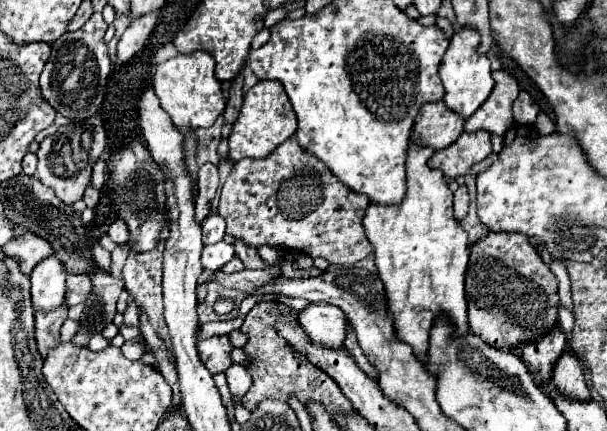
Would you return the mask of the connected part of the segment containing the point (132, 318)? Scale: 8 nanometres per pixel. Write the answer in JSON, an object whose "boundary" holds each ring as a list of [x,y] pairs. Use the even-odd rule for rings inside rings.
{"boundary":[[[130,295],[130,297],[128,297],[128,307],[126,307],[126,311],[124,311],[124,323],[138,327],[138,315],[140,315],[140,309],[138,309],[136,303],[134,303],[134,295]]]}

